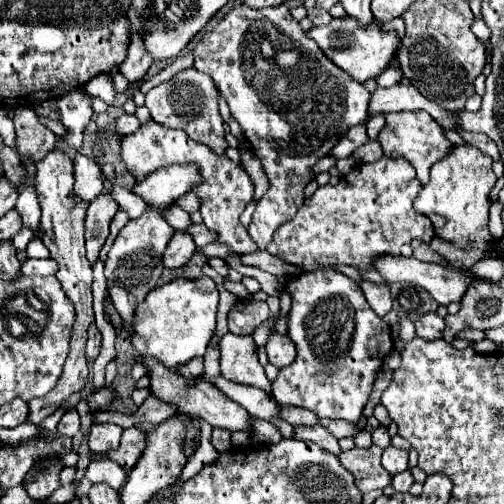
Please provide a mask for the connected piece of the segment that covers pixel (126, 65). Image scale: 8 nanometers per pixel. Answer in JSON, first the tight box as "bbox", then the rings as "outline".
{"bbox":[120,33,154,83],"outline":[[[132,33],[128,55],[126,55],[126,61],[120,67],[120,73],[124,73],[124,77],[130,83],[136,83],[138,79],[142,79],[148,73],[152,63],[154,63],[154,59],[144,49],[144,37],[142,37],[142,33]]]}

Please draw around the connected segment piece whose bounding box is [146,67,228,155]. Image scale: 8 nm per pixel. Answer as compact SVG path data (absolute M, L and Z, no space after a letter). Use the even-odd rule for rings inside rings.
M194 67L176 73L170 81L160 83L146 93L146 107L158 125L186 131L188 137L210 147L216 155L226 153L228 143L224 139L224 121L218 111L218 89L206 73L200 73Z

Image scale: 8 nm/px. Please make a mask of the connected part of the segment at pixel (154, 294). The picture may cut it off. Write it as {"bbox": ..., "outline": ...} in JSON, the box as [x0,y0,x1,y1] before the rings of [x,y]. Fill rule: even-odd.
{"bbox":[132,275,218,367],"outline":[[[202,275],[198,279],[184,279],[184,277],[172,279],[170,283],[148,291],[144,303],[138,305],[136,319],[134,319],[136,335],[132,337],[132,345],[134,345],[136,353],[144,355],[144,357],[152,355],[166,367],[178,367],[178,365],[184,365],[198,355],[204,355],[208,349],[208,343],[214,335],[216,307],[218,307],[218,289],[216,289],[216,283],[206,275]]]}

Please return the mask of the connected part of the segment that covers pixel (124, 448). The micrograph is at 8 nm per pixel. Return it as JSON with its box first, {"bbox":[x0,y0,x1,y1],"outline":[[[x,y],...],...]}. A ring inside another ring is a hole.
{"bbox":[91,427,146,471],"outline":[[[132,427],[132,429],[124,429],[122,433],[122,443],[118,449],[114,449],[112,453],[106,454],[95,454],[91,452],[91,461],[100,460],[100,459],[112,459],[116,461],[120,467],[124,467],[126,471],[130,471],[136,461],[142,457],[146,449],[146,433]]]}

